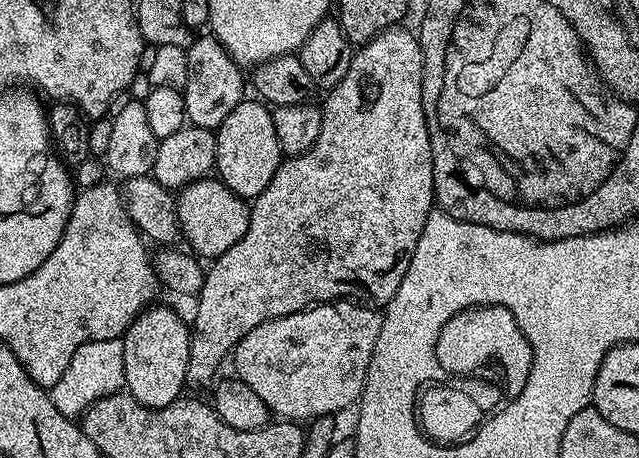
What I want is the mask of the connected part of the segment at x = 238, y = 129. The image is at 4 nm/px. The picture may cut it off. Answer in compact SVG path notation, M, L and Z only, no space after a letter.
M242 99L235 107L235 111L231 111L231 115L227 115L227 119L223 119L223 123L215 131L217 134L216 176L236 197L246 199L258 197L266 189L267 183L271 183L271 179L275 179L275 171L283 160L283 154L279 147L279 135L275 135L275 123L270 106L257 99L249 100Z

